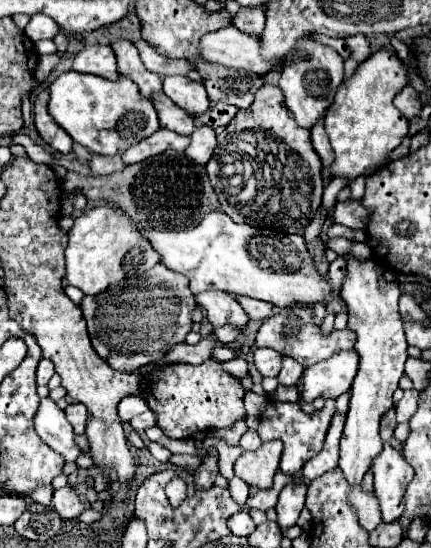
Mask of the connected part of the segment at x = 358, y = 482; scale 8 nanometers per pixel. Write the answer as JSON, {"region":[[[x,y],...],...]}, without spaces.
{"region":[[[346,254],[346,276],[340,288],[340,296],[346,300],[350,310],[348,328],[356,332],[356,352],[360,354],[360,370],[352,384],[352,400],[348,410],[348,420],[344,426],[344,434],[340,440],[340,470],[344,478],[352,486],[350,490],[350,506],[358,516],[358,522],[364,530],[372,532],[380,522],[380,504],[374,492],[362,490],[362,478],[370,470],[372,460],[382,450],[380,440],[380,418],[394,404],[392,394],[398,388],[398,380],[404,374],[406,362],[406,338],[402,328],[402,316],[398,312],[400,286],[396,282],[388,282],[384,278],[384,266],[376,266],[372,258],[358,260],[352,254]]]}

